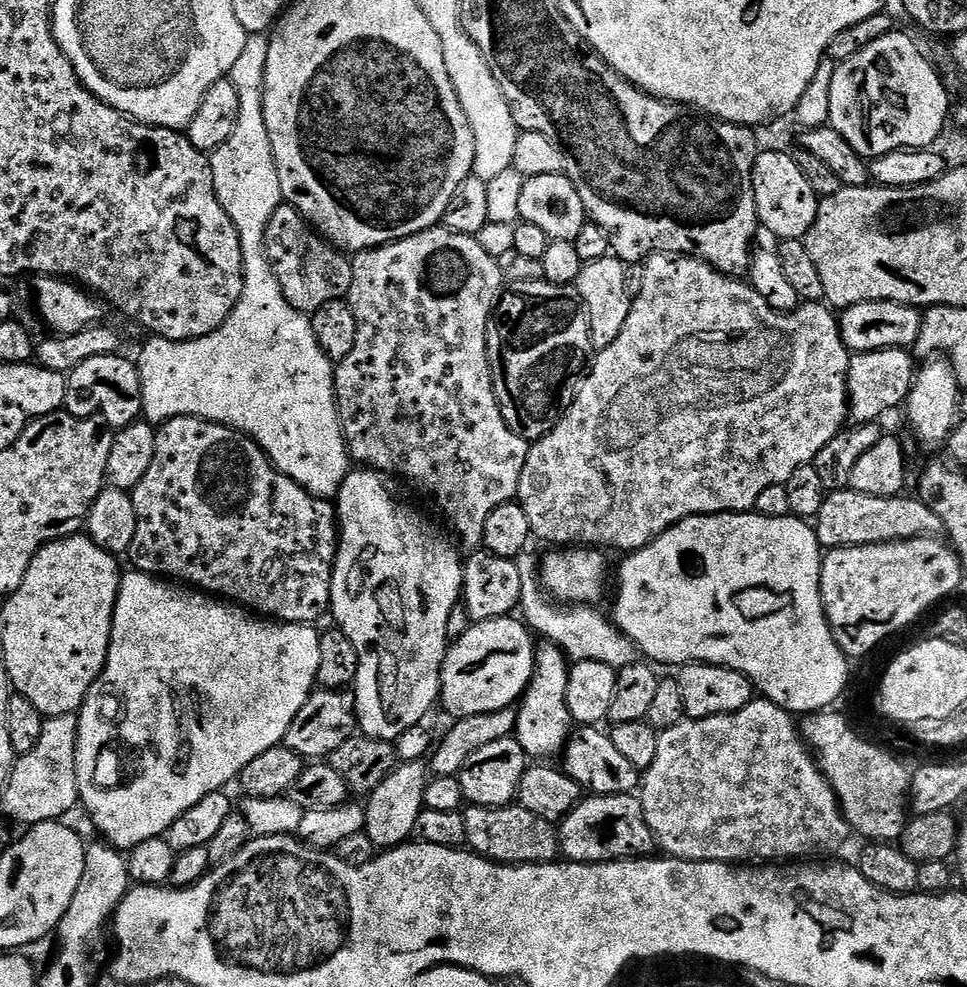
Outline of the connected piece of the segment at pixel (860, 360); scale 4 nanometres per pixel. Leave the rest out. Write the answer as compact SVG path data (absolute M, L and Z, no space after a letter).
M903 348L861 352L852 356L852 364L848 368L848 410L853 425L875 424L880 414L890 407L899 408L907 401L918 371L912 360L913 353Z

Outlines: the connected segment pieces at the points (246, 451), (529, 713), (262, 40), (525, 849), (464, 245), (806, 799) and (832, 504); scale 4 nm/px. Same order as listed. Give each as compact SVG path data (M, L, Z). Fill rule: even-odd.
M176 416L159 425L154 446L154 462L150 462L150 470L146 470L146 478L138 482L131 493L136 515L134 542L129 546L127 555L132 556L131 567L147 576L167 578L172 582L183 582L205 594L223 598L241 608L247 608L264 618L271 618L285 624L315 625L329 611L332 602L332 569L336 567L336 549L338 547L338 512L332 508L327 499L314 496L294 482L286 474L282 474L269 460L266 453L255 440L237 432L235 428L227 428L225 424L214 424L210 420L199 420L197 416Z
M551 642L536 644L536 668L532 680L518 704L514 739L529 758L556 756L563 753L574 732L574 721L566 706L566 686L570 661L564 652Z
M249 33L241 57L234 62L228 79L238 91L239 116L234 134L211 155L215 195L241 234L258 238L268 228L274 210L283 203L273 144L266 130L263 89L270 38L265 33Z
M519 806L507 808L463 809L466 822L467 847L493 864L551 864L561 855L560 841L553 821L538 818Z
M437 226L419 232L405 240L396 240L393 244L383 244L381 248L369 248L367 252L358 252L351 257L352 285L346 297L350 305L358 334L354 338L354 350L345 360L339 361L334 368L336 381L336 409L340 411L340 429L344 432L344 442L348 446L348 455L357 465L367 466L380 474L393 472L396 476L405 476L426 499L448 519L450 527L456 531L455 539L461 545L476 550L484 543L486 518L492 511L503 504L511 504L517 499L520 490L522 470L526 466L529 441L518 438L506 426L502 418L500 403L492 381L492 367L488 361L488 346L490 343L490 325L497 311L502 289L505 287L505 273L497 263L497 257L488 253L480 245L475 236L467 236L461 232L452 232L449 228Z
M756 698L742 710L726 716L711 716L710 719L680 721L665 732L659 733L658 754L654 762L642 776L642 787L638 799L644 817L648 823L648 831L665 848L669 857L678 860L722 860L725 862L800 862L805 858L824 858L827 852L836 852L850 837L848 820L840 809L836 799L836 791L828 784L821 772L819 763L810 751L801 729L794 722L795 717L778 707L772 701Z
M851 487L840 492L829 492L822 502L822 510L814 518L816 537L824 550L853 548L867 544L889 544L895 540L913 540L919 536L939 537L944 532L944 523L924 501L911 500L908 494L878 498L853 492Z

